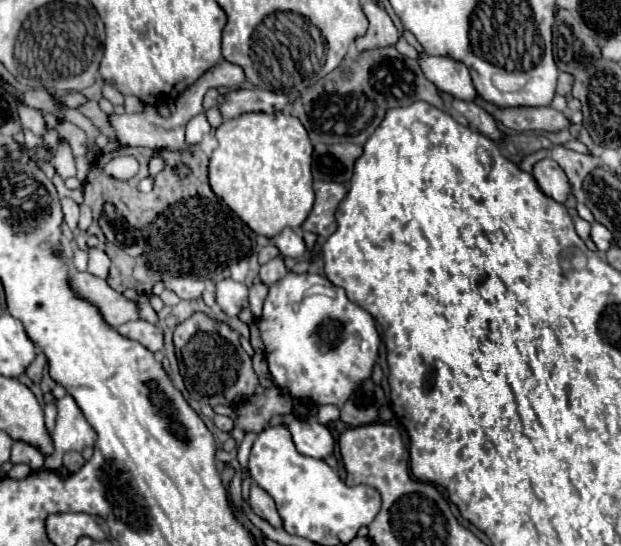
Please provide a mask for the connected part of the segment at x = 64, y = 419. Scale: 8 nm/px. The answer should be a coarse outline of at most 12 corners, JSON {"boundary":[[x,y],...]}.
{"boundary":[[71,395],[57,401],[54,451],[45,469],[57,470],[67,451],[91,447],[97,433]]}

